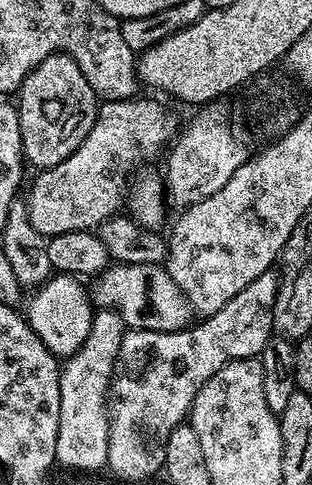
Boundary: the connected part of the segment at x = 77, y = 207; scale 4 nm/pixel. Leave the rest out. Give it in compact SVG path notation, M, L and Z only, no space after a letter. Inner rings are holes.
M140 98L101 102L96 112L94 129L86 133L86 141L82 141L82 145L74 149L74 153L70 153L66 161L41 170L37 174L40 176L33 181L32 188L29 189L28 196L26 196L26 202L28 220L30 225L34 225L34 229L38 229L38 233L51 237L58 233L74 233L99 228L101 223L105 223L125 206L126 192L133 178L132 166L139 159L154 158L156 151L162 150L163 152L175 140L178 134L175 117L158 100Z

